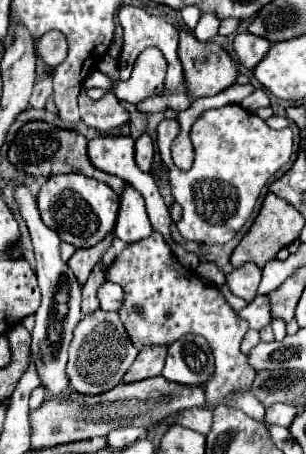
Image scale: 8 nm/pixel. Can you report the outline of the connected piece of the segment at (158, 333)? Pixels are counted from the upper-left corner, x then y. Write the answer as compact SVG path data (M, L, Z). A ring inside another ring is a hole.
M152 233L148 239L142 239L142 243L132 243L116 255L106 267L106 281L118 283L124 289L126 297L118 313L138 351L154 345L168 347L182 335L200 335L210 343L215 370L206 385L206 401L214 403L254 381L256 371L248 367L248 357L240 351L248 323L238 317L218 287L202 283L194 271L184 269L180 263L174 265L172 259L176 257L160 233Z

